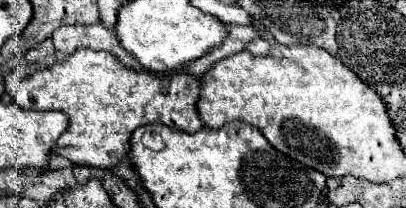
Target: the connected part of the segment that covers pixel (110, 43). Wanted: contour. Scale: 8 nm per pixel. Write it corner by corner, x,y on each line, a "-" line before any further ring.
83,25
83,27
61,27
59,31
53,33
53,45
57,49
59,55
67,57
73,55
77,49
87,47
87,49
95,49
95,51
109,51
115,57
119,57
123,61
123,65
133,67
133,69
141,69
139,63
135,63
131,59
129,53
125,53
123,45
119,43
115,31
103,29
103,25

